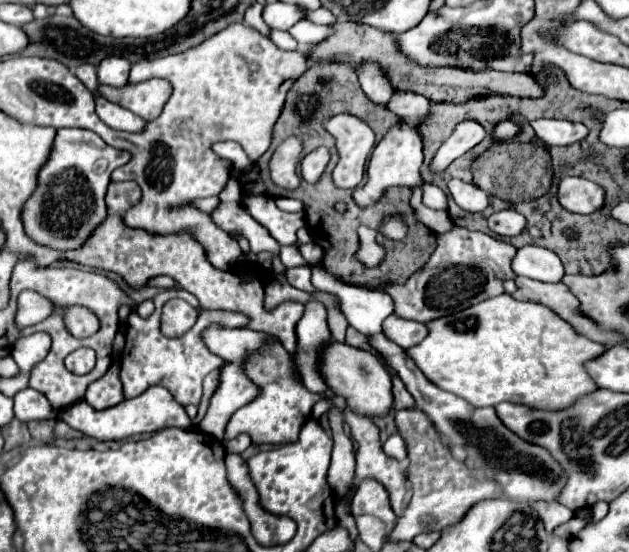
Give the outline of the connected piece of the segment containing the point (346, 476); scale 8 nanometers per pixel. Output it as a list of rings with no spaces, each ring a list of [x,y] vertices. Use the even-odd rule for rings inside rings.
[[[332,408],[328,416],[334,438],[332,462],[328,468],[328,484],[338,498],[344,498],[346,490],[354,484],[354,446],[352,440],[342,432],[342,410]]]

